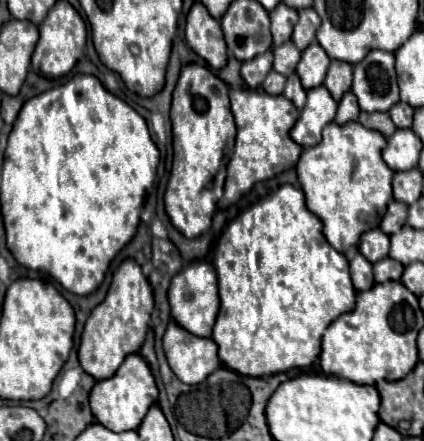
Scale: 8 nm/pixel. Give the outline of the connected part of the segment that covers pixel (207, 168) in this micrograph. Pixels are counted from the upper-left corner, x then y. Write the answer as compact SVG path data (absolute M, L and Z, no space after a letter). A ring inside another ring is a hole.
M203 64L181 68L171 102L173 168L165 190L165 210L173 226L187 238L197 238L211 226L217 200L223 196L225 168L235 146L235 120L229 104L229 86Z

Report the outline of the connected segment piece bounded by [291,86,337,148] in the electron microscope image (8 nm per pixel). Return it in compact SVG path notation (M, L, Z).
M325 86L307 90L307 104L291 130L291 138L301 146L315 146L321 140L321 130L325 124L333 122L337 112L337 102L327 92Z

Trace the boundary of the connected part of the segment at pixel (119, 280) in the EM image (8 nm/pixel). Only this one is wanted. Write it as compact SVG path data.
M127 258L115 270L105 300L93 308L91 316L85 322L85 328L81 334L81 344L79 344L81 368L87 374L91 374L95 380L111 378L127 354L139 352L139 348L145 340L151 312L153 312L151 284L143 276L141 266L133 258Z

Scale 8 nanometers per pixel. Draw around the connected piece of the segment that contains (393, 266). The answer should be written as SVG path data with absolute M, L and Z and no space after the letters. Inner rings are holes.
M391 258L379 260L379 264L373 264L373 274L375 282L387 282L387 280L401 280L403 274L403 264Z

